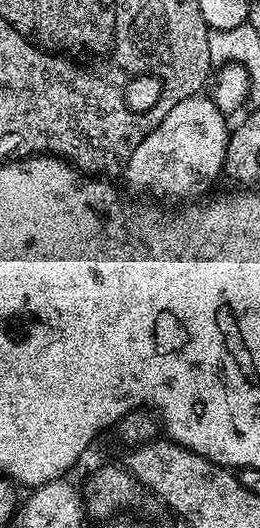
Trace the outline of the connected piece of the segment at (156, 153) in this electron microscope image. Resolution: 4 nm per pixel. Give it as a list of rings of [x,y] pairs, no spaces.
[[[198,93],[187,97],[187,101],[179,101],[167,117],[139,145],[135,145],[135,153],[126,161],[123,168],[123,176],[137,191],[150,191],[161,199],[185,199],[188,200],[192,191],[205,187],[218,174],[222,174],[225,166],[225,154],[229,144],[230,124],[225,124],[226,112],[220,111],[208,94]]]

